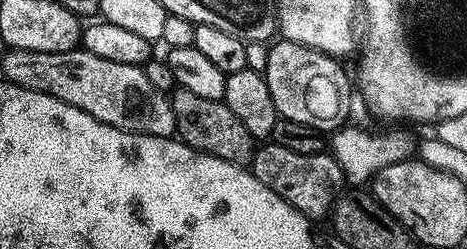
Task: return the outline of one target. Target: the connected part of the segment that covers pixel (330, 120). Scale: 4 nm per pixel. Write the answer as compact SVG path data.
M276 41L267 51L265 77L279 117L297 120L297 124L312 126L320 132L334 132L342 127L351 114L351 82L343 65L340 59L305 44Z

